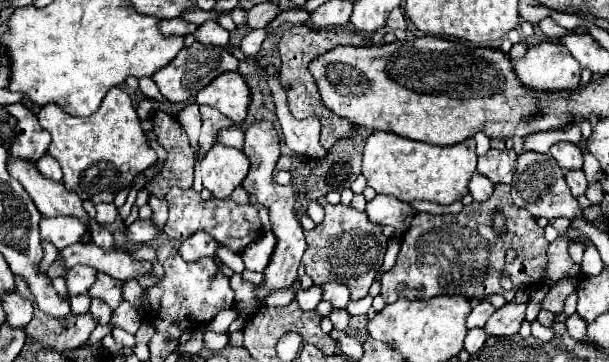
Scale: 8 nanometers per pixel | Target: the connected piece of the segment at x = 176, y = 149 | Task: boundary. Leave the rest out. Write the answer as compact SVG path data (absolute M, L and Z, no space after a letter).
M155 112L155 132L159 136L159 144L167 150L167 162L163 170L145 186L153 196L163 198L169 188L189 188L193 184L195 172L195 150L189 144L189 136L181 128L175 116L165 112Z

